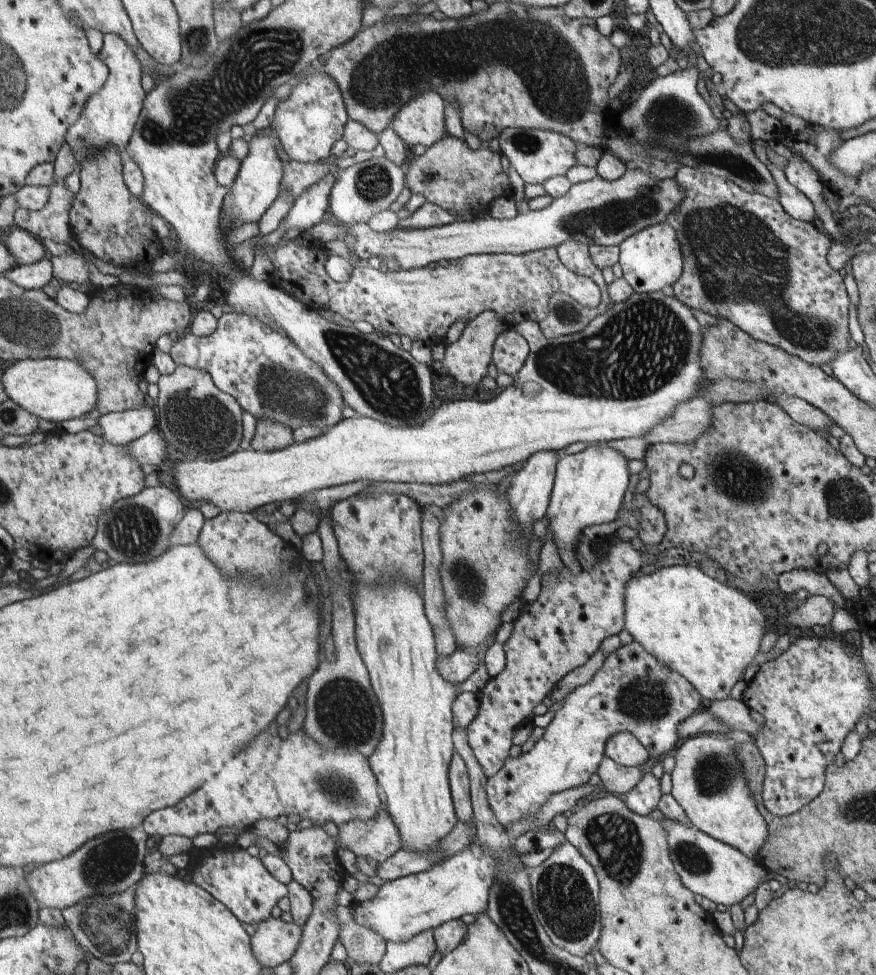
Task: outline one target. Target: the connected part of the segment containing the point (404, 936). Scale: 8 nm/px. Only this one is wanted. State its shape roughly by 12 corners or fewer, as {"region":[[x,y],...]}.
{"region":[[476,841],[385,881],[349,917],[406,943],[486,911],[497,864]]}

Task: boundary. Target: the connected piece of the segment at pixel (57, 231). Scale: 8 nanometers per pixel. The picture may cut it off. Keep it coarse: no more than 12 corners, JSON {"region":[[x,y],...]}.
{"region":[[58,181],[39,211],[18,207],[15,224],[39,239],[68,243],[75,196]]}

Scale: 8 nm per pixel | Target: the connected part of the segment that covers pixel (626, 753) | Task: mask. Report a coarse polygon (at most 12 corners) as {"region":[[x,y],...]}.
{"region":[[622,731],[607,740],[606,754],[619,765],[637,767],[649,752]]}

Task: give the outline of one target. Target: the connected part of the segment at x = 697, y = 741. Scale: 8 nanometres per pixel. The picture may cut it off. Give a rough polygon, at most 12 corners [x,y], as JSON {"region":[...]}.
{"region":[[731,739],[684,740],[671,794],[754,859],[768,839]]}

